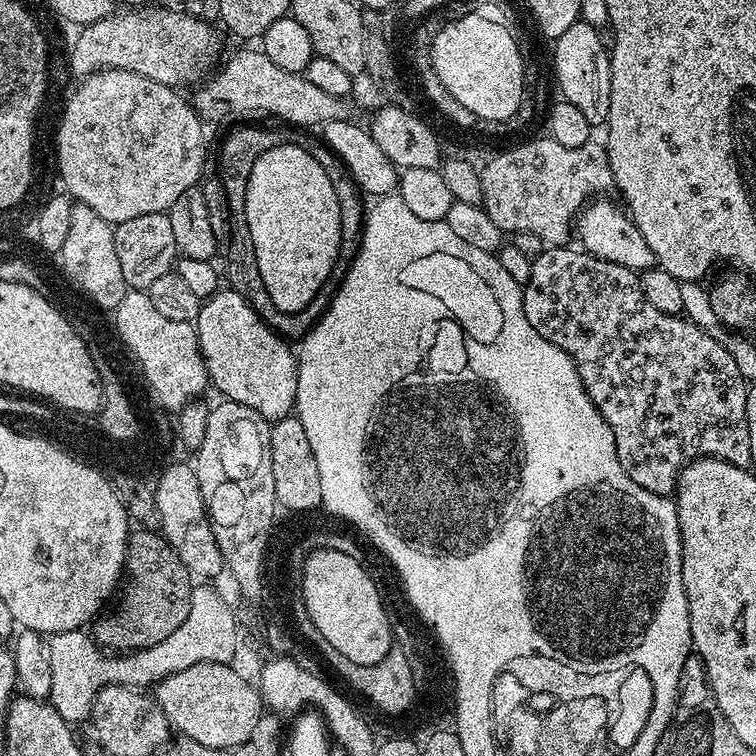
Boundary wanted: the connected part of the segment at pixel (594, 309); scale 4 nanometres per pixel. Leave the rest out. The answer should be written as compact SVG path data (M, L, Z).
M548 246L544 252L533 259L532 273L527 284L523 285L524 309L526 318L530 318L530 326L546 338L546 342L554 342L568 355L574 362L578 378L582 382L584 392L590 398L590 402L600 411L602 418L610 426L614 434L614 442L618 450L618 462L622 462L622 470L638 482L646 490L650 490L659 496L671 497L676 491L676 477L680 474L680 469L689 460L714 456L717 460L725 460L739 468L748 468L753 463L754 457L750 454L750 430L746 426L746 394L748 384L744 376L740 373L742 364L736 360L719 344L713 333L706 332L692 323L683 315L667 316L662 314L662 310L657 310L646 302L646 294L640 285L640 276L631 272L626 266L618 266L614 262L606 262L602 258L592 256L590 253L574 246Z

